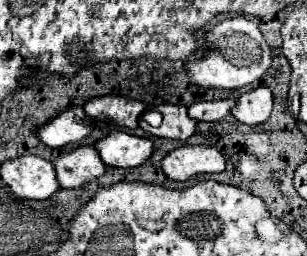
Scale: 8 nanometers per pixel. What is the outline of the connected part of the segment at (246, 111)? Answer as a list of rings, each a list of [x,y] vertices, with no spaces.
[[[261,86],[251,92],[245,92],[239,98],[235,112],[231,112],[231,114],[247,126],[259,126],[259,124],[267,122],[267,118],[271,116],[271,108],[273,108],[273,94],[269,88]]]

